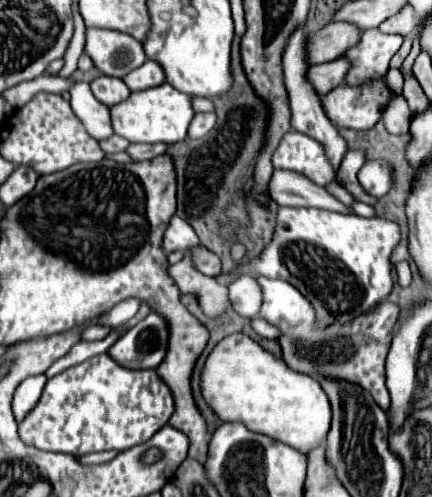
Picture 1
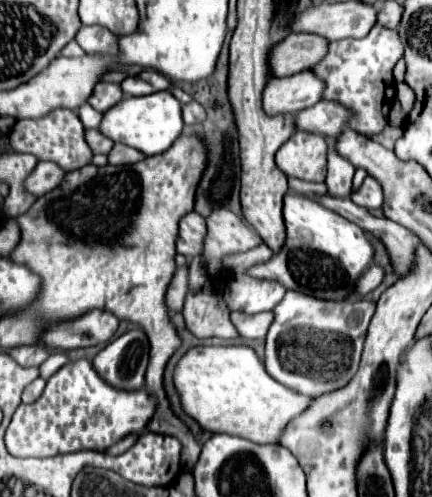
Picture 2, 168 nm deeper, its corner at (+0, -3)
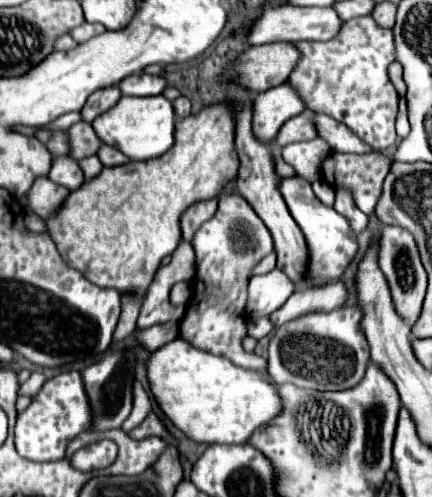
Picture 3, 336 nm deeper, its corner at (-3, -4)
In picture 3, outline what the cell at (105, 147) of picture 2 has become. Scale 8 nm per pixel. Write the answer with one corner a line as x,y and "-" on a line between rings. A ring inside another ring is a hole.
77,122
75,126
71,126
69,138
71,138
71,158
75,158
75,160
93,156
99,150
99,146
103,144
97,138
93,126
87,122

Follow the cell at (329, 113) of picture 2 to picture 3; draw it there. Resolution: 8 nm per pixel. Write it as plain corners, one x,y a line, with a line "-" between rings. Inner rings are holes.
305,110
299,116
289,118
283,128
277,134
277,144
283,148
291,142
301,142
301,140
313,140
317,138
317,128
315,128
315,112
313,110

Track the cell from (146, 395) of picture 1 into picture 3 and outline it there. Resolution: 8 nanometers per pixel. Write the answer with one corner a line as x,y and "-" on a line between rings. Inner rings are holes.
67,370
49,378
33,402
17,414
15,422
15,448
27,460
61,460
67,444
81,432
93,430
93,410
87,398
81,372

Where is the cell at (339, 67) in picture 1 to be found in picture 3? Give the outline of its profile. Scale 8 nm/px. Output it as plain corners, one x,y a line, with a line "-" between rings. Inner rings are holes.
289,84
275,86
267,92
261,92
253,100
253,128
255,136
263,142
269,142
277,136
279,128
293,116
305,110
305,102
299,92

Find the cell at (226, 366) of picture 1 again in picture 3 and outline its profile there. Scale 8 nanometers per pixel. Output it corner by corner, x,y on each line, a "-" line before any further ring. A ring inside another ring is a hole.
177,338
155,350
147,362
151,390
169,416
191,440
205,444
245,444
251,434
283,412
283,402
267,372
245,370
225,356
199,350

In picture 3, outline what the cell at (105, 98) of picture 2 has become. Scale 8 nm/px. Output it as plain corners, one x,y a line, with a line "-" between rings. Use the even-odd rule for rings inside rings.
109,86
103,90
97,90
95,94
91,94
81,110
83,120
85,122
93,122
97,116
101,116
103,112
107,112
109,108
113,108
121,98
121,90
117,86

